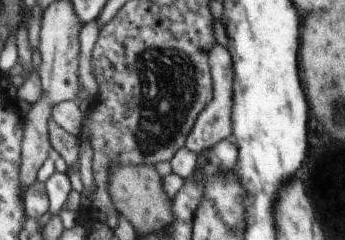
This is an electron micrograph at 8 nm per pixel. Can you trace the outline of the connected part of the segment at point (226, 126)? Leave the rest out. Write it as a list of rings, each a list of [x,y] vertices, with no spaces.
[[[216,43],[209,51],[213,96],[210,103],[207,103],[207,106],[196,118],[194,127],[185,141],[185,147],[193,154],[209,150],[219,141],[230,139],[230,135],[232,135],[232,123],[230,123],[230,109],[232,109],[232,95],[234,95],[234,69],[232,69],[232,63],[230,52],[222,45]]]

